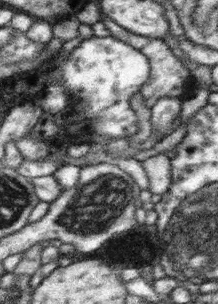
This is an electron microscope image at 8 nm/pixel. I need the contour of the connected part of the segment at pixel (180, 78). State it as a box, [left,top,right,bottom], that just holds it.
[104,18,190,110]

